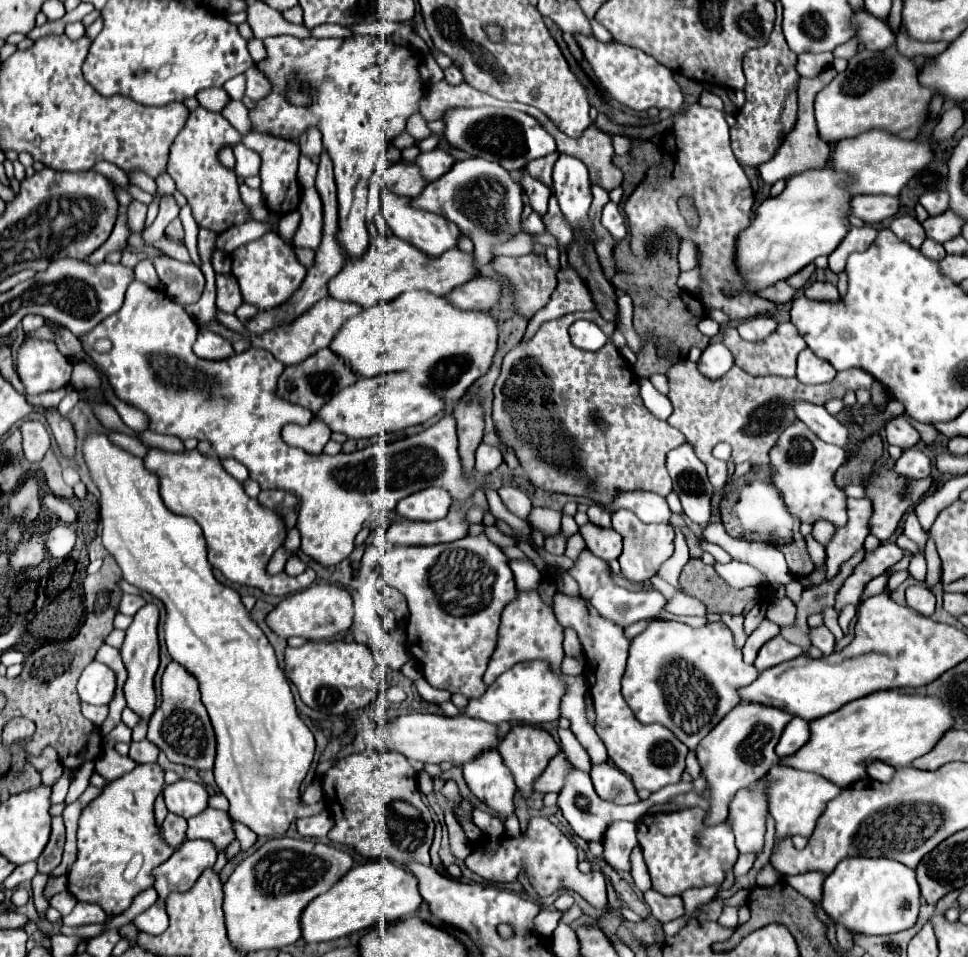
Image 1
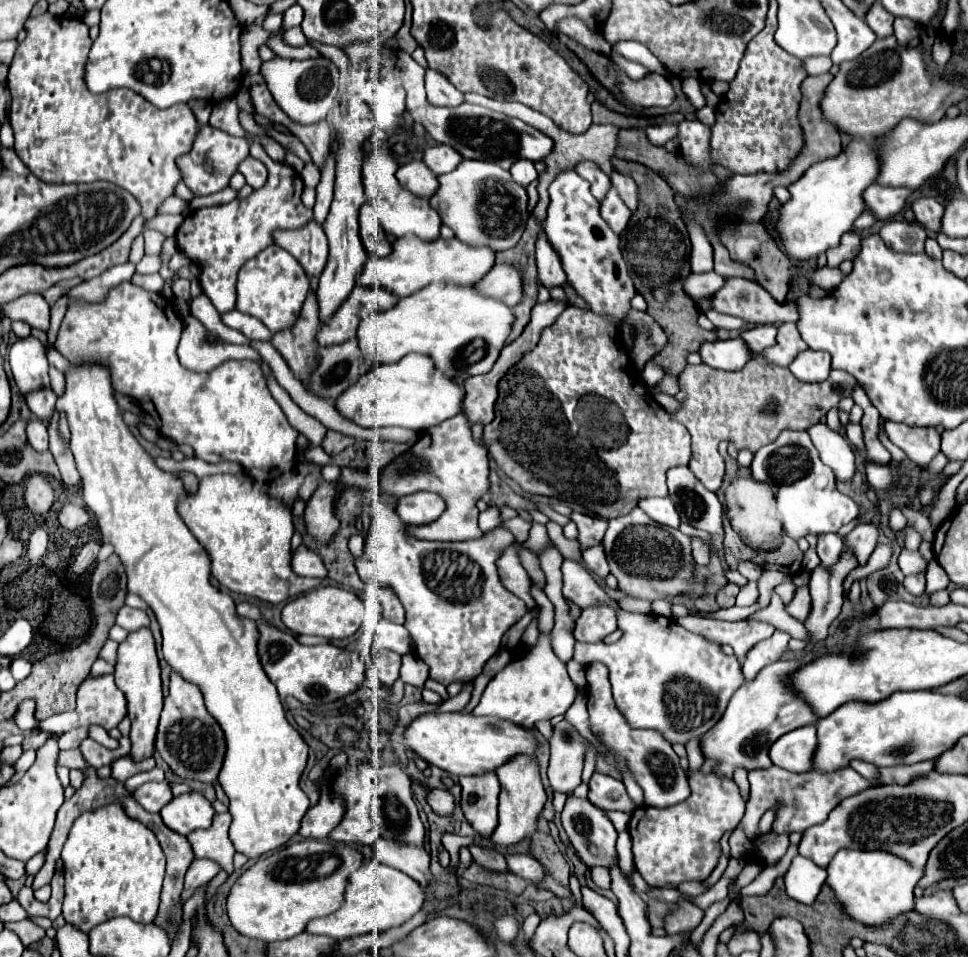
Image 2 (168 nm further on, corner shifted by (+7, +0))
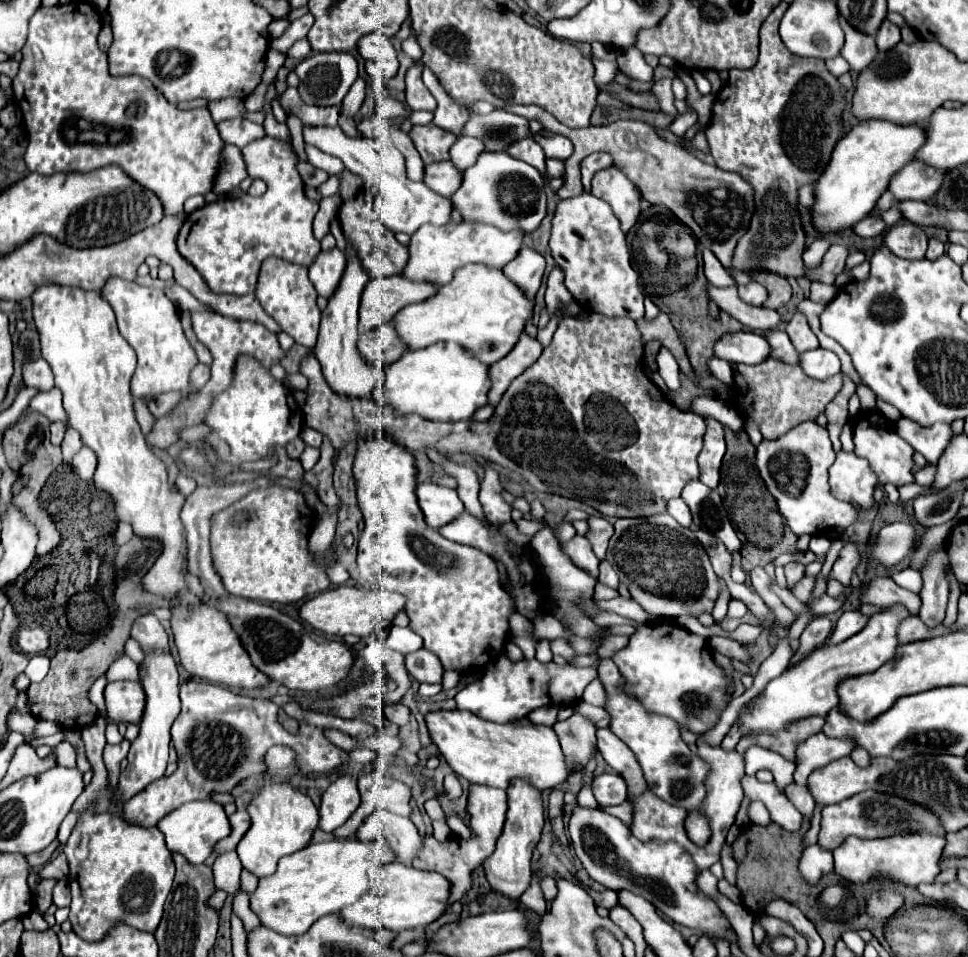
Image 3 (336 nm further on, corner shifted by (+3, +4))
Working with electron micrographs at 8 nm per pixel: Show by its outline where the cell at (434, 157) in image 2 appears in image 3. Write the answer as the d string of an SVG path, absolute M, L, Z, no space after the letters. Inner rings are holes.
M457 137L457 141L453 143L453 147L449 149L449 155L451 155L451 161L453 165L459 169L459 171L465 171L467 167L471 167L479 153L483 153L483 145L481 141L475 141L473 137Z

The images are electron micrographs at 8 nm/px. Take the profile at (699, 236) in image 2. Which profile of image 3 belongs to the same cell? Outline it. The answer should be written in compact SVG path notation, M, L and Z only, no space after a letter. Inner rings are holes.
M703 249L703 269L705 269L705 277L709 279L711 285L715 285L715 287L735 285L735 281L727 273L727 269L717 261L717 257L709 249Z

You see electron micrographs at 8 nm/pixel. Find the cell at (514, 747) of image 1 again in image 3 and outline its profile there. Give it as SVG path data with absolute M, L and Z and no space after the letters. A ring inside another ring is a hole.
M517 777L509 783L506 793L509 797L507 821L505 821L503 833L497 841L495 853L483 863L483 867L485 867L491 889L507 895L509 899L519 899L531 881L531 855L541 837L541 829L545 823L545 809L543 809L541 791L535 789L529 781L525 781L521 777Z

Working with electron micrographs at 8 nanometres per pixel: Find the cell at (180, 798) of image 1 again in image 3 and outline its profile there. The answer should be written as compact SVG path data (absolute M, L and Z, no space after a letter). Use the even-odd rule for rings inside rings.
M189 801L189 803L183 803L175 811L167 813L157 823L157 827L163 831L167 847L171 851L183 853L189 863L203 863L213 853L211 851L213 845L219 839L223 839L225 835L229 835L227 815L225 815L223 807L219 803L213 803L213 801Z

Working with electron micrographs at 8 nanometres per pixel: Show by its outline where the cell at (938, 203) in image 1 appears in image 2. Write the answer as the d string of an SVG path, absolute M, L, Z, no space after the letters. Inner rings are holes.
M921 197L917 201L913 201L911 205L915 219L919 225L923 225L927 231L931 233L939 233L941 231L941 217L943 217L943 205L931 197Z

